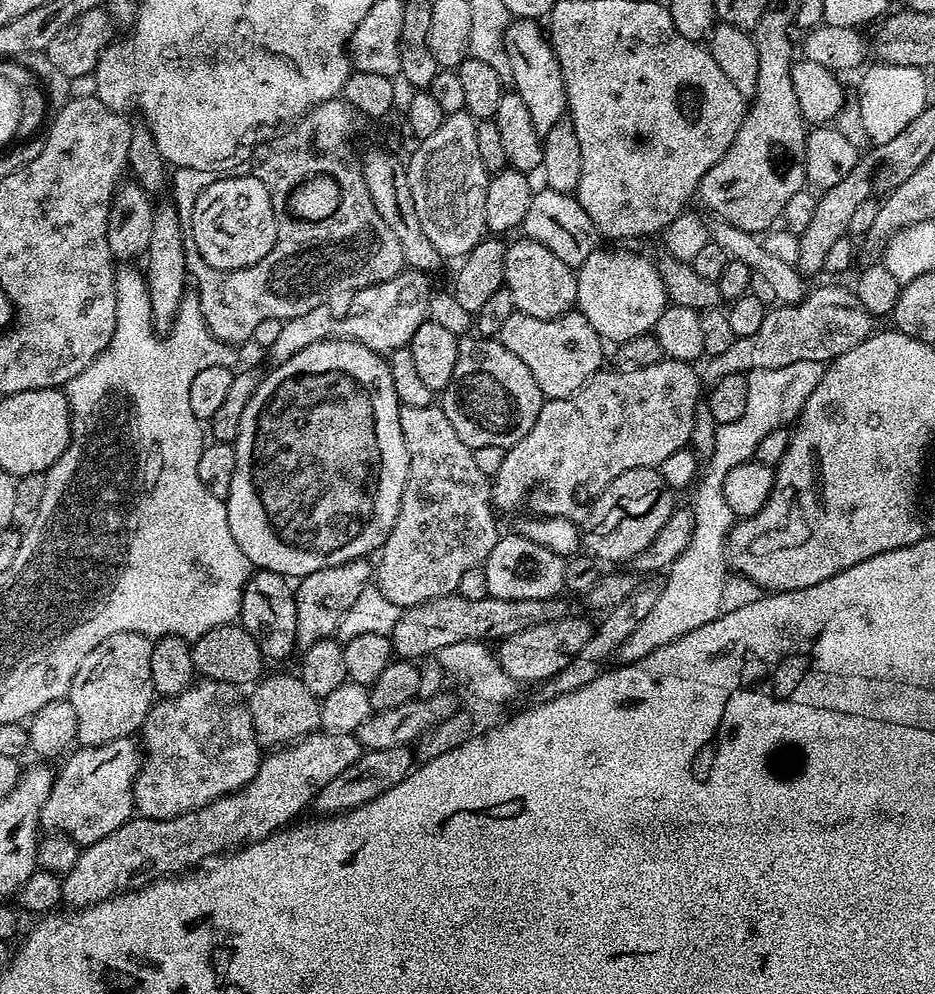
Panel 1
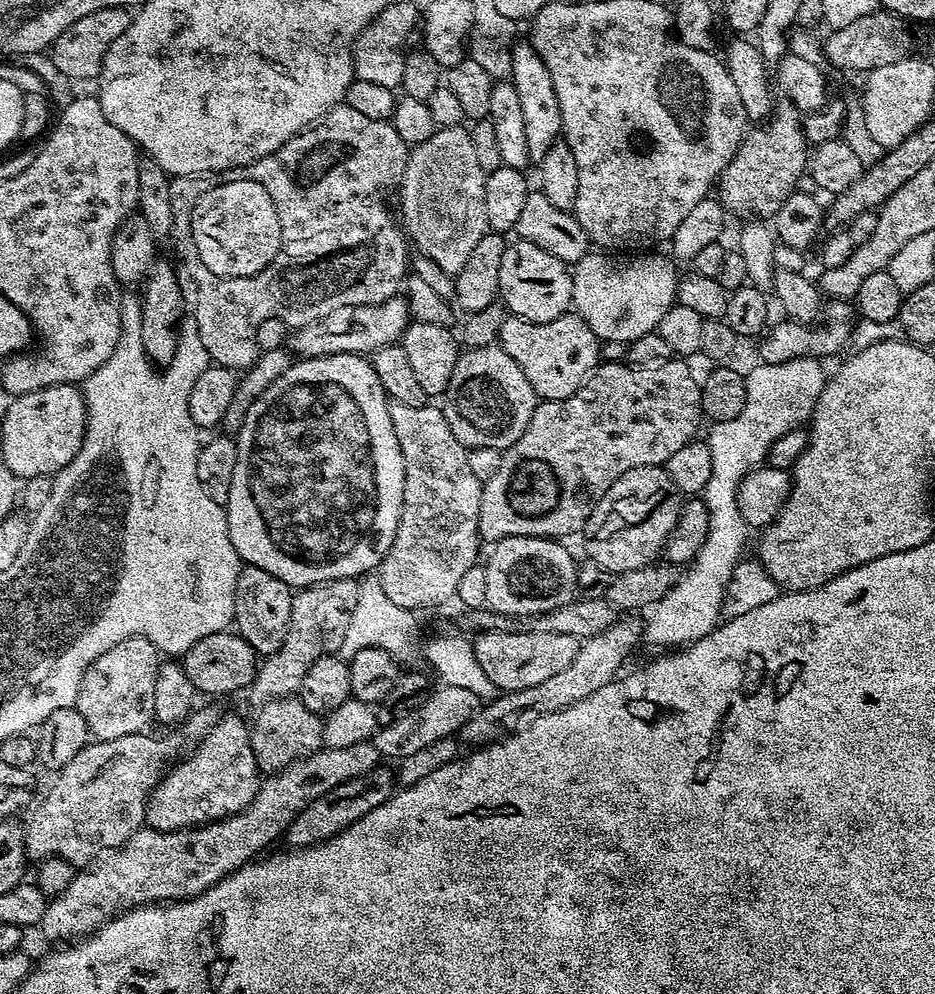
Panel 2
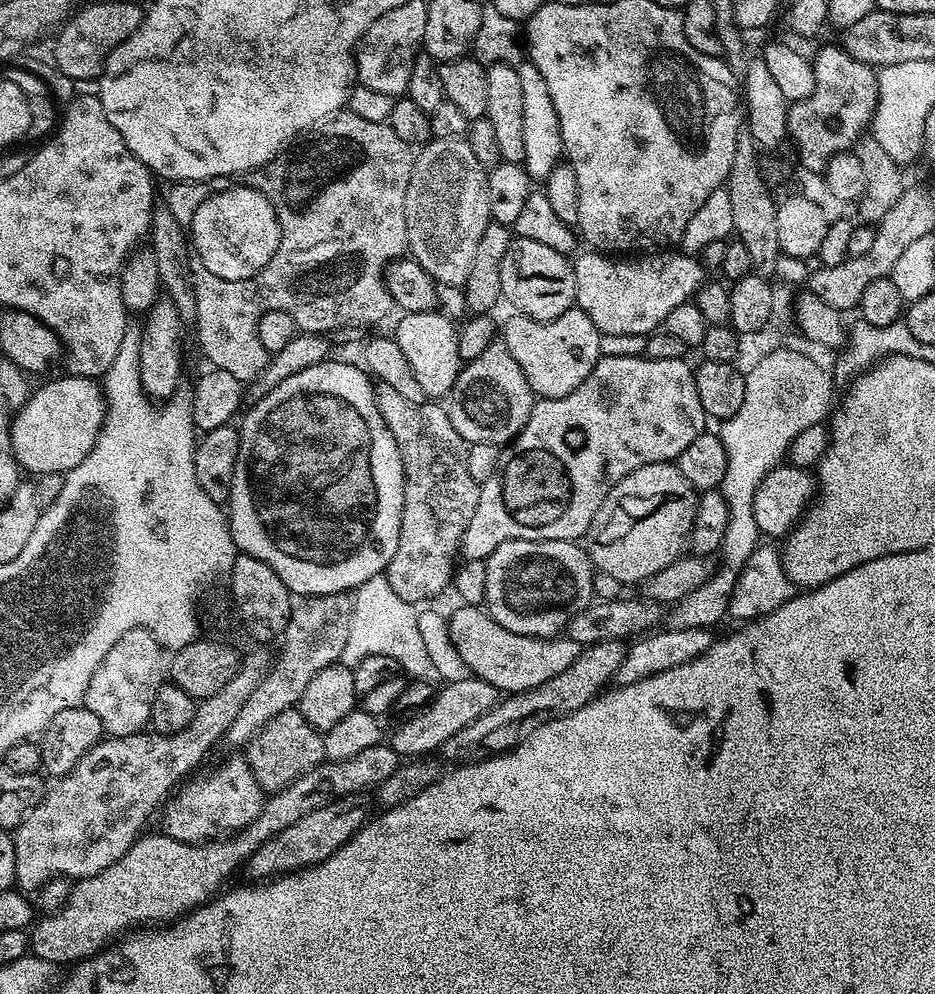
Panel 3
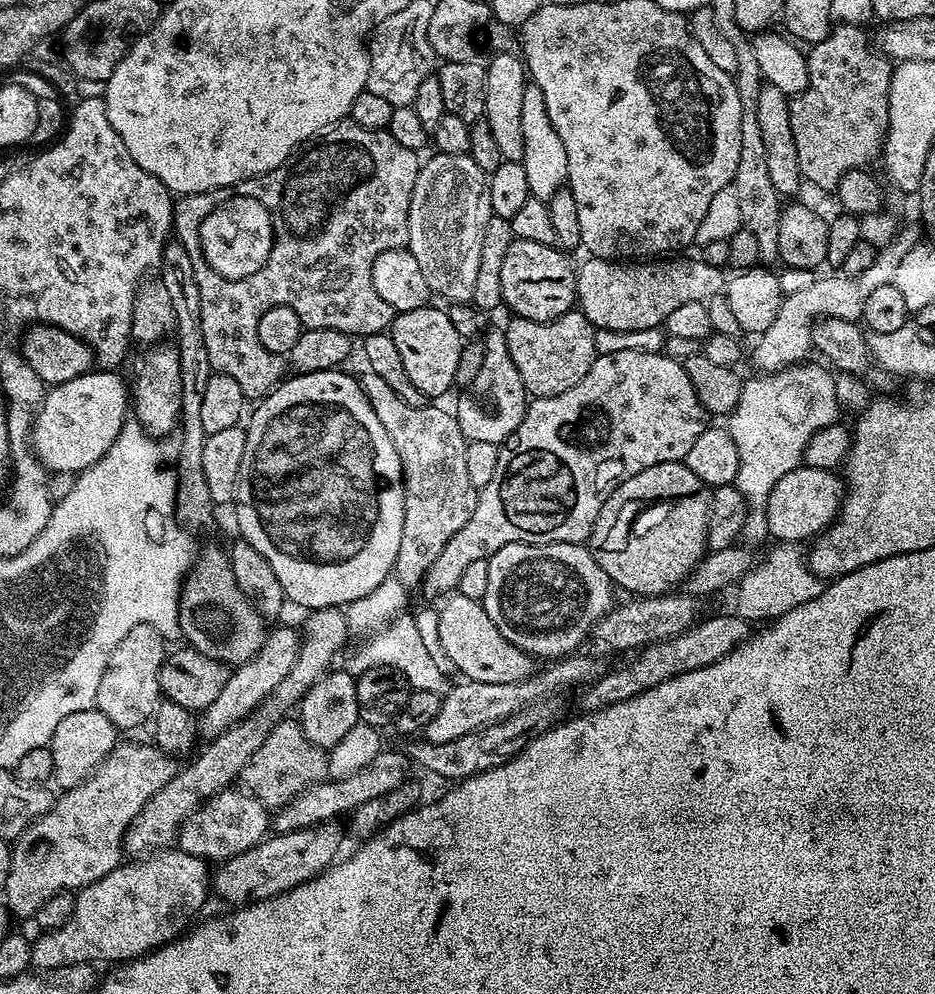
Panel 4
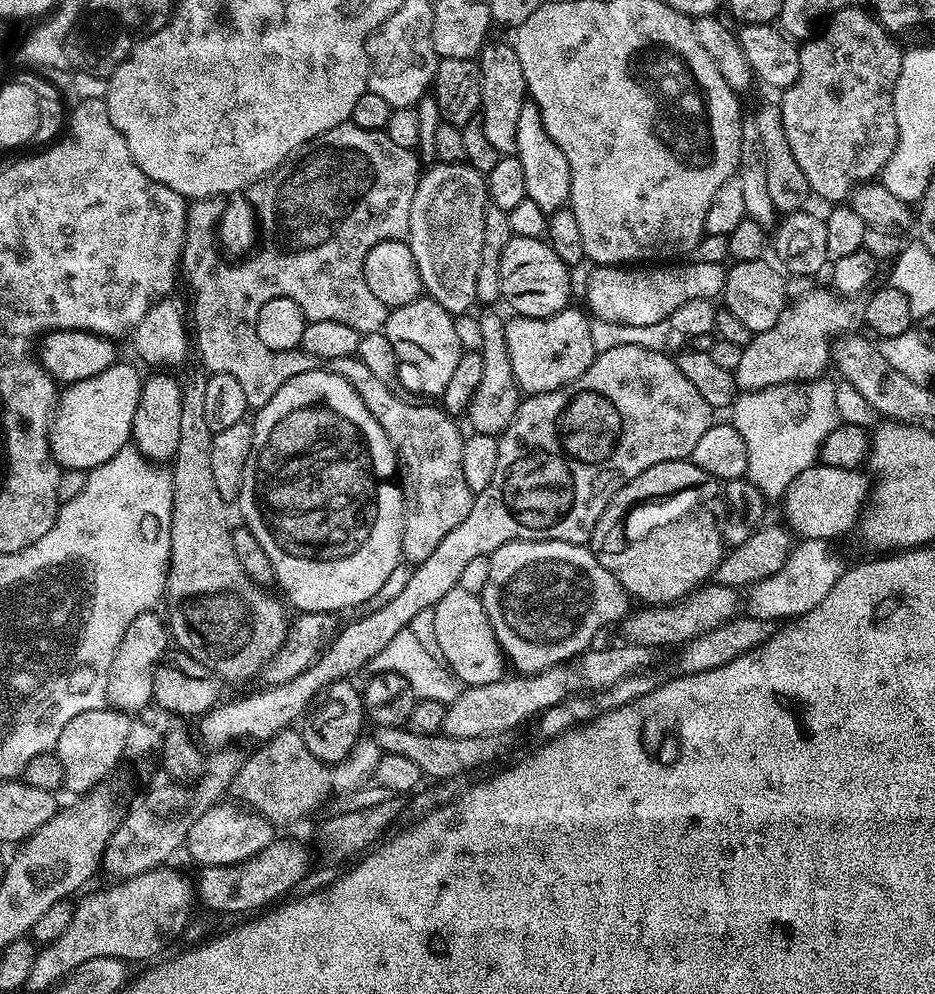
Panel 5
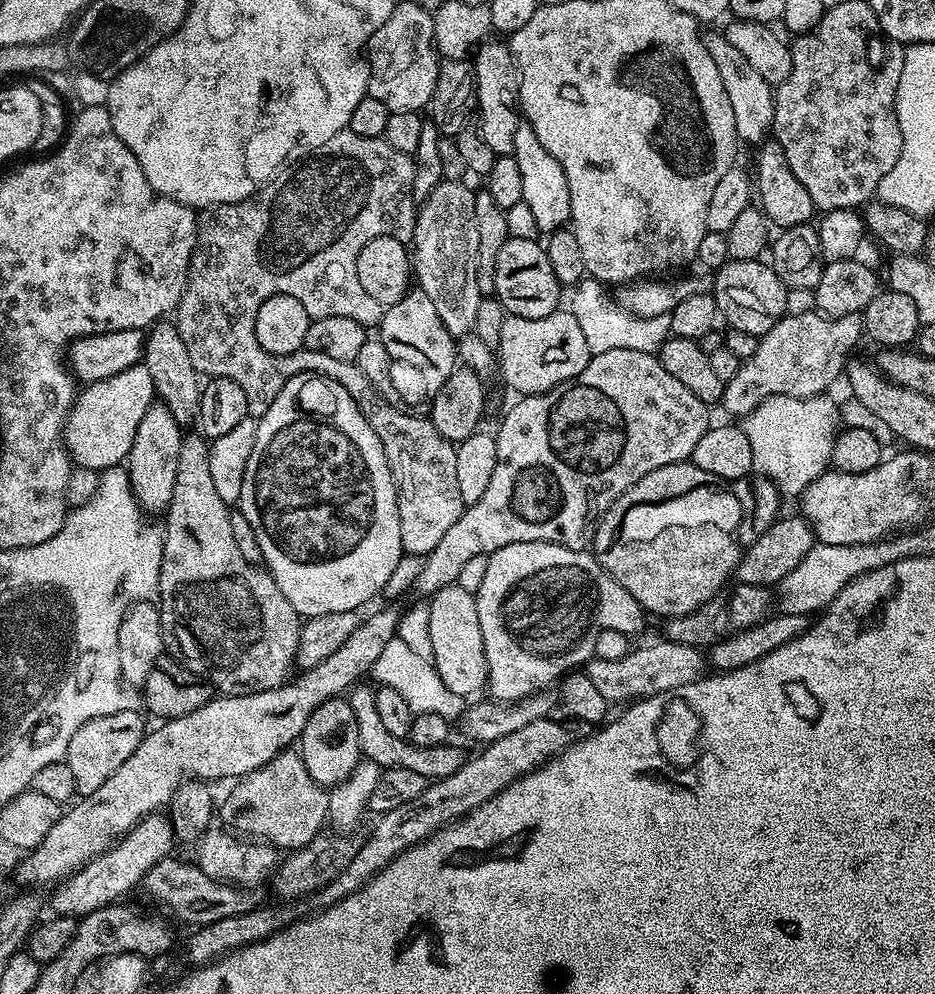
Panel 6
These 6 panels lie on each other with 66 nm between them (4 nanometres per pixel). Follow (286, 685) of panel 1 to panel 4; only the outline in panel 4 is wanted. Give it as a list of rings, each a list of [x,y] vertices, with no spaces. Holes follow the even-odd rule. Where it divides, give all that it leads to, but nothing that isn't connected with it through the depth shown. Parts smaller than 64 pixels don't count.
[[[285,718],[272,727],[270,734],[266,734],[266,742],[262,742],[262,746],[258,746],[258,750],[254,750],[250,762],[245,766],[242,773],[243,787],[257,800],[262,801],[264,807],[269,810],[283,808],[295,796],[301,796],[310,785],[319,784],[327,779],[329,779],[328,752],[323,748],[314,746],[314,742],[310,742],[310,738],[306,738],[306,734],[300,728],[299,723],[292,718]]]

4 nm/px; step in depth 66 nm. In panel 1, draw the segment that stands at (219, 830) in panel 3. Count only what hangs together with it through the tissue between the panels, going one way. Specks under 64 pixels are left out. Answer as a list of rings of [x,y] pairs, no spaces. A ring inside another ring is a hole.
[[[200,678],[182,690],[182,694],[160,698],[153,703],[138,733],[144,757],[132,787],[132,802],[140,816],[165,820],[204,808],[218,798],[245,788],[254,774],[258,774],[262,745],[256,739],[252,715],[240,692],[237,685]]]

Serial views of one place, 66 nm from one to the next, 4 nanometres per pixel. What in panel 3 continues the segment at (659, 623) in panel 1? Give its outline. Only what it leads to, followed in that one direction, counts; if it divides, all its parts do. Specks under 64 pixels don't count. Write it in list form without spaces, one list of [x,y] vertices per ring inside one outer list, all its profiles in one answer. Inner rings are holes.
[[[789,350],[769,354],[745,375],[744,381],[746,398],[742,410],[718,428],[728,459],[726,474],[718,489],[728,503],[728,525],[718,551],[720,561],[708,580],[674,604],[671,623],[678,628],[712,628],[728,616],[728,599],[735,580],[762,540],[758,522],[754,522],[754,494],[768,471],[787,457],[790,442],[798,438],[806,426],[821,423],[834,404],[831,371]]]

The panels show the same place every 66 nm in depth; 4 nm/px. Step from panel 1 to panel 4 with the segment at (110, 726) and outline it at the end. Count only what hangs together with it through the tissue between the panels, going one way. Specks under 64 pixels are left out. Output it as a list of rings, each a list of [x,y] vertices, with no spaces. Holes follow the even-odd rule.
[[[152,622],[134,626],[134,630],[130,630],[130,634],[126,634],[126,638],[122,638],[122,642],[112,651],[102,674],[94,707],[106,714],[118,730],[136,728],[144,723],[147,725],[153,719],[156,705],[161,703],[160,667],[164,665],[166,647],[163,634],[156,628],[159,627]]]

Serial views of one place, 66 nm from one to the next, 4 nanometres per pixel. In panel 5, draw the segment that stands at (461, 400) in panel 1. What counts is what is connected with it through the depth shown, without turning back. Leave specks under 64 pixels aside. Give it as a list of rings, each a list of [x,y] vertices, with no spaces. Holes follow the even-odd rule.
[[[484,310],[484,313],[479,313],[478,316],[480,329],[482,330],[482,346],[479,351],[480,357],[482,358],[482,382],[478,382],[478,390],[474,390],[474,398],[468,407],[466,419],[472,423],[472,426],[470,426],[472,432],[481,432],[487,436],[499,437],[500,433],[506,431],[510,426],[510,422],[514,418],[514,414],[520,405],[522,393],[516,384],[516,379],[510,366],[510,356],[506,350],[505,317],[502,318],[498,313],[492,311],[496,310]]]

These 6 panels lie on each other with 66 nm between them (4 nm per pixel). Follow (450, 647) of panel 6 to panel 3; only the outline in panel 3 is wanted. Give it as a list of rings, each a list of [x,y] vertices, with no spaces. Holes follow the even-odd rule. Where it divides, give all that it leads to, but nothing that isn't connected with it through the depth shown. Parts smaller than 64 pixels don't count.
[[[456,606],[447,617],[448,636],[454,642],[454,650],[462,654],[462,662],[475,679],[490,682],[497,693],[525,692],[550,682],[565,672],[574,662],[582,647],[567,638],[541,638],[523,636],[506,630],[480,606]]]

